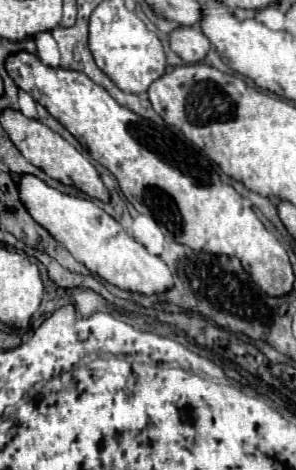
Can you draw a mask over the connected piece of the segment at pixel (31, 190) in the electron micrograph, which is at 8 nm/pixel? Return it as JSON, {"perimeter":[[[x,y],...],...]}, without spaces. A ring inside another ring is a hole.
{"perimeter":[[[35,176],[21,178],[19,196],[33,220],[39,222],[59,244],[63,244],[71,252],[71,256],[81,262],[91,274],[101,276],[121,290],[139,292],[143,296],[161,294],[173,288],[173,274],[167,264],[149,254],[145,246],[135,242],[115,218],[111,218],[90,198],[61,194]]]}

